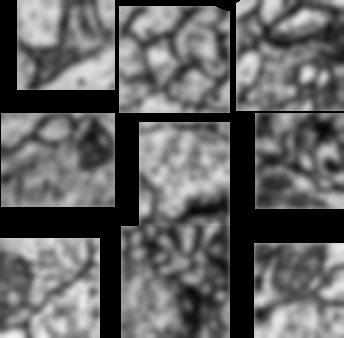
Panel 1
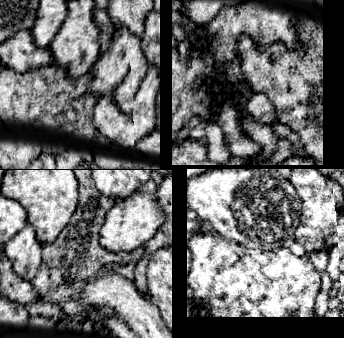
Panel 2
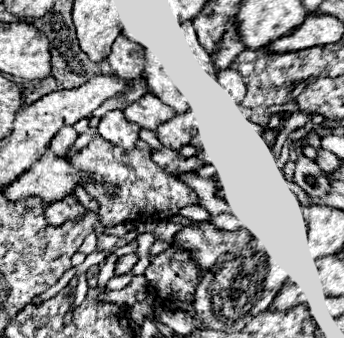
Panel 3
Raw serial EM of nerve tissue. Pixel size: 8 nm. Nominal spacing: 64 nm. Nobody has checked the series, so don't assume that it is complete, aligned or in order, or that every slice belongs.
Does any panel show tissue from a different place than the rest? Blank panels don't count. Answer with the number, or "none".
none

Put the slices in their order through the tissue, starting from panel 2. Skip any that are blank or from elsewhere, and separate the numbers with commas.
2, 3, 1

